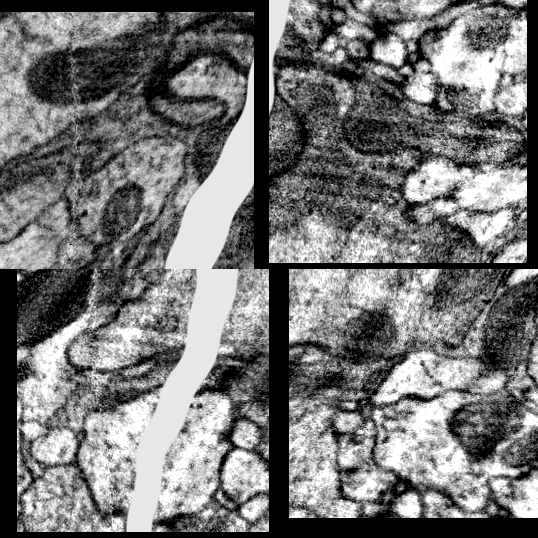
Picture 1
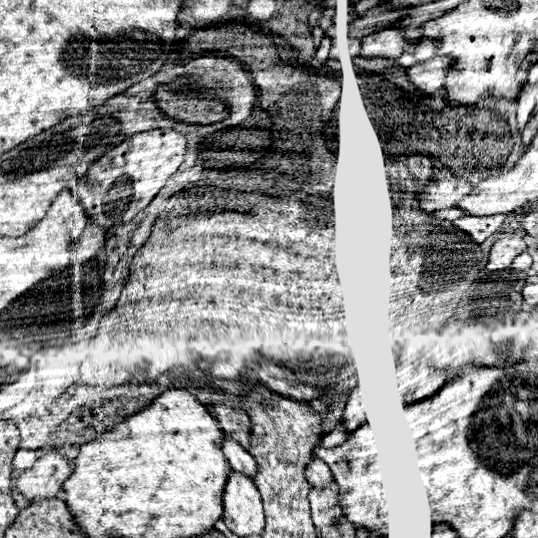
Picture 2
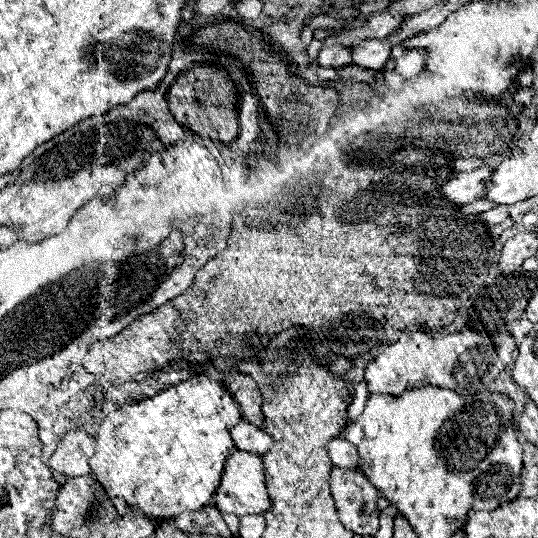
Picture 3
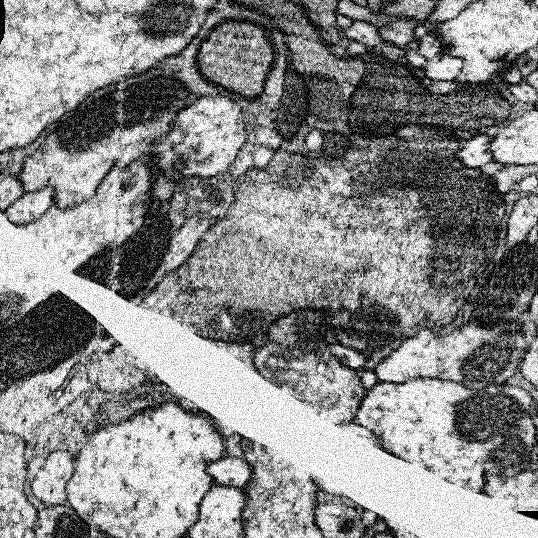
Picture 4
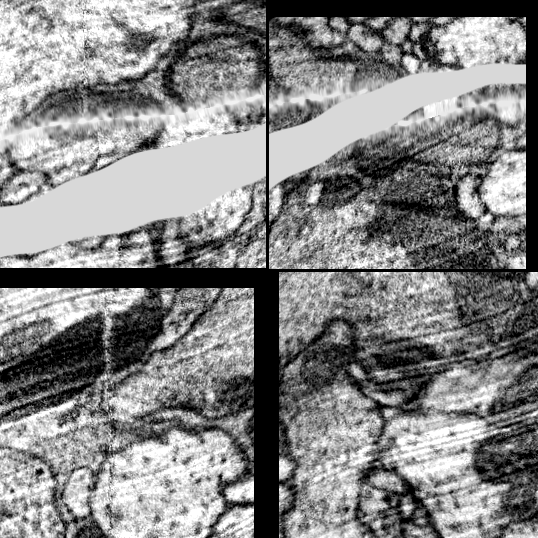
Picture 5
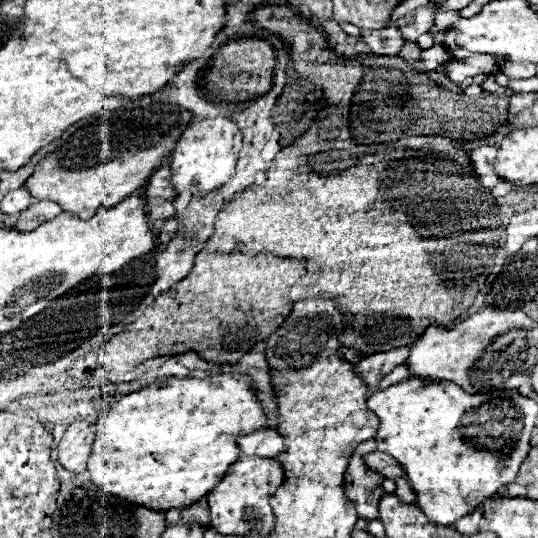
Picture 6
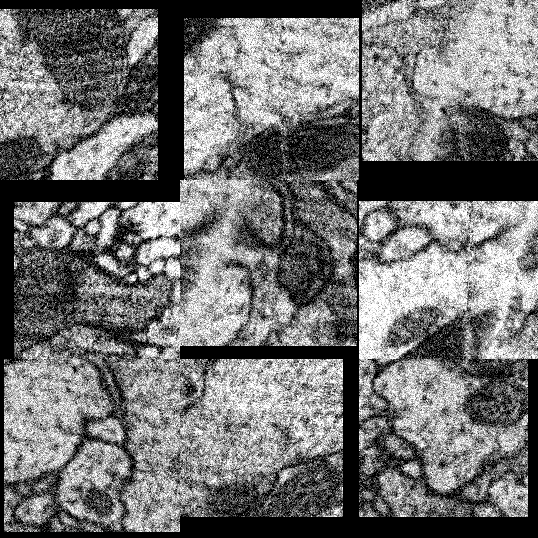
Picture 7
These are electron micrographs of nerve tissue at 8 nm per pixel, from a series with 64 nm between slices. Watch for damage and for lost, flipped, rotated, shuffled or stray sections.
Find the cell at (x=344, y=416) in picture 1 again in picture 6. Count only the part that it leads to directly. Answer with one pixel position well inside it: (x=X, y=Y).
(x=377, y=461)

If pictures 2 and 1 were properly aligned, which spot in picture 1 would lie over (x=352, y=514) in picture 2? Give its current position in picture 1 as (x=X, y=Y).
(x=395, y=456)

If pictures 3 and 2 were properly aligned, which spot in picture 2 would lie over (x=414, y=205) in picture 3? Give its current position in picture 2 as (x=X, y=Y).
(x=424, y=206)

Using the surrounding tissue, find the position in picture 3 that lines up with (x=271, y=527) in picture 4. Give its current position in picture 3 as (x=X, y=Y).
(x=298, y=499)

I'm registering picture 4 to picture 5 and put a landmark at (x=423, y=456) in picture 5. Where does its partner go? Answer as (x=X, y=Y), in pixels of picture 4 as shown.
(x=410, y=416)

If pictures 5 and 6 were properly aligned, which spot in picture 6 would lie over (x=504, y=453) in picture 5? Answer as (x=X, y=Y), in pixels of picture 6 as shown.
(x=480, y=425)

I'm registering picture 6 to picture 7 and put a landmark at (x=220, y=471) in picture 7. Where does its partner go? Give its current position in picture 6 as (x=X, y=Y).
(x=226, y=305)

